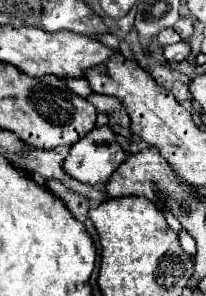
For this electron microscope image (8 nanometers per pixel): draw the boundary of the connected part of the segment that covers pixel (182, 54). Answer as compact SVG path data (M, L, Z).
M176 42L176 44L168 44L164 46L164 56L168 62L182 62L190 56L190 42Z

